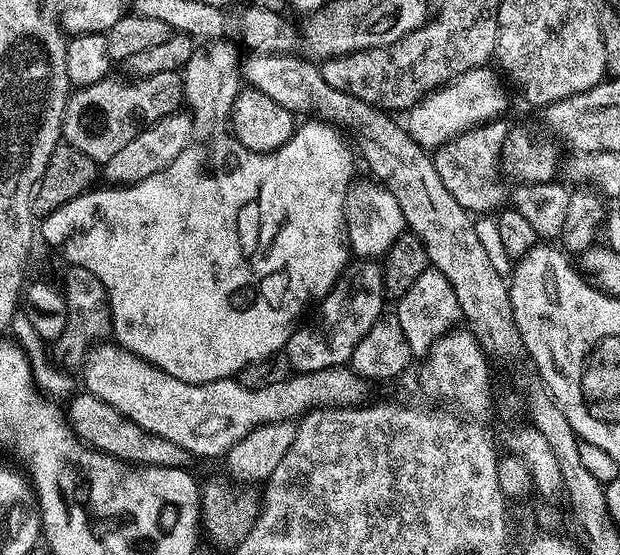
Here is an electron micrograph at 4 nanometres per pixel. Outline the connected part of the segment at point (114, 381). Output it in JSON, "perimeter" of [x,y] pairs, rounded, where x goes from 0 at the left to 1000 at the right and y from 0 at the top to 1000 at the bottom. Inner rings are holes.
{"perimeter":[[[179,613],[148,622],[131,661],[132,694],[139,708],[169,721],[176,735],[189,735],[195,750],[227,764],[237,778],[266,786],[303,820],[347,825],[365,820],[408,771],[435,760],[468,760],[506,735],[576,732],[594,723],[594,683],[560,659],[524,663],[497,674],[471,672],[453,692],[434,699],[395,699],[379,681],[358,681],[324,692],[305,692],[273,677],[260,663],[240,656]]]}

